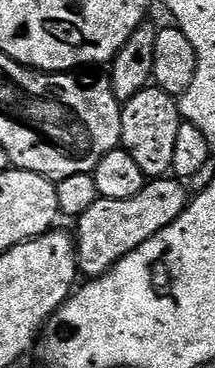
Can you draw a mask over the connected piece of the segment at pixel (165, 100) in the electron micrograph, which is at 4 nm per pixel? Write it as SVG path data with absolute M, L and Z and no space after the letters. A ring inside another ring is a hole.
M156 85L144 87L135 97L124 100L121 108L121 147L131 153L132 159L139 164L139 169L149 179L159 179L168 176L173 170L175 161L175 140L182 125L181 109L178 100Z

